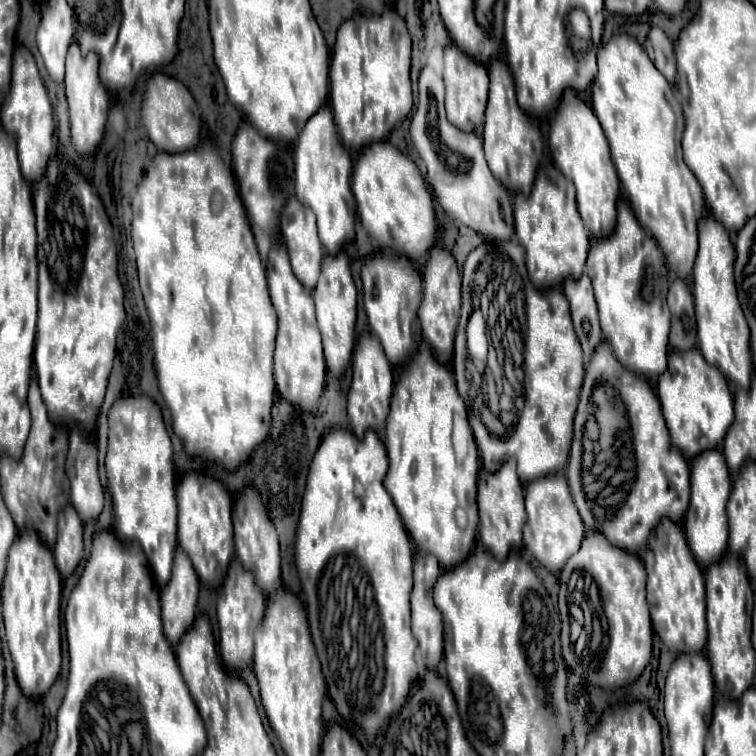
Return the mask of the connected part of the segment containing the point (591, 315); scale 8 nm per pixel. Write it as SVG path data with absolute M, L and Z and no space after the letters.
M581 274L577 280L565 280L563 292L571 304L571 316L577 338L583 346L585 358L589 358L603 338L597 320L597 302L593 296L593 286L589 284L589 276Z

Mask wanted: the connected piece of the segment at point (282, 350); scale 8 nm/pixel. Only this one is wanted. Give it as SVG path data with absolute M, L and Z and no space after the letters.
M277 242L269 250L267 260L267 284L271 294L271 304L279 316L279 332L275 342L275 384L277 392L291 404L301 406L307 412L317 412L319 396L325 386L325 358L321 336L317 328L313 296L311 292L293 276L289 266L289 254L285 242Z

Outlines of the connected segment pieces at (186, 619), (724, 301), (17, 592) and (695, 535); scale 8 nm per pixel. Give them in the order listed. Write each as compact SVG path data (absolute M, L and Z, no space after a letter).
M177 548L173 560L173 572L169 584L161 590L163 630L173 646L179 644L183 632L195 620L195 606L199 594L199 580L189 564L189 556Z
M713 216L699 220L699 252L693 264L693 298L697 314L699 348L709 364L719 366L725 378L741 388L749 388L753 364L749 354L749 328L737 300L737 288L733 278L735 252L729 240L729 232L723 224L717 224Z
M19 532L19 538L13 542L13 548L9 550L9 564L1 586L1 596L3 596L5 632L11 658L15 664L17 682L25 692L25 696L39 698L51 688L61 670L61 574L53 564L51 548L41 548L33 532Z
M719 450L701 452L691 460L691 502L683 520L689 548L699 566L709 566L717 562L727 550L727 500L731 492L729 470L725 468L725 458Z

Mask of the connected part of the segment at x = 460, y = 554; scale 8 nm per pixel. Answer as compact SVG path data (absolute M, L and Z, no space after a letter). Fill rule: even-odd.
M421 346L407 362L407 370L401 372L391 396L391 412L385 426L389 456L385 490L391 494L417 550L437 556L445 570L469 556L479 522L475 504L479 464L461 464L453 446L455 398L459 398L459 394L451 368L437 364L437 356L429 352L429 346ZM457 508L465 508L469 516L467 530L461 530L455 522Z

